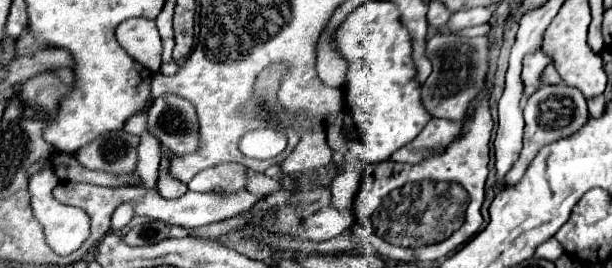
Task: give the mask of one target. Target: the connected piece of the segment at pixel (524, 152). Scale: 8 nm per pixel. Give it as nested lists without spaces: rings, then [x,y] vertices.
[[[557,83],[557,85],[543,85],[541,89],[537,89],[537,93],[533,93],[525,101],[523,117],[525,117],[523,149],[521,149],[519,159],[513,163],[513,169],[509,169],[509,173],[505,175],[507,185],[515,185],[523,177],[525,169],[529,167],[529,163],[533,161],[533,157],[537,155],[537,151],[543,145],[551,143],[551,141],[557,141],[561,137],[567,137],[567,135],[575,133],[579,127],[583,127],[583,123],[589,119],[589,111],[587,111],[587,101],[585,101],[585,97],[579,89]]]

